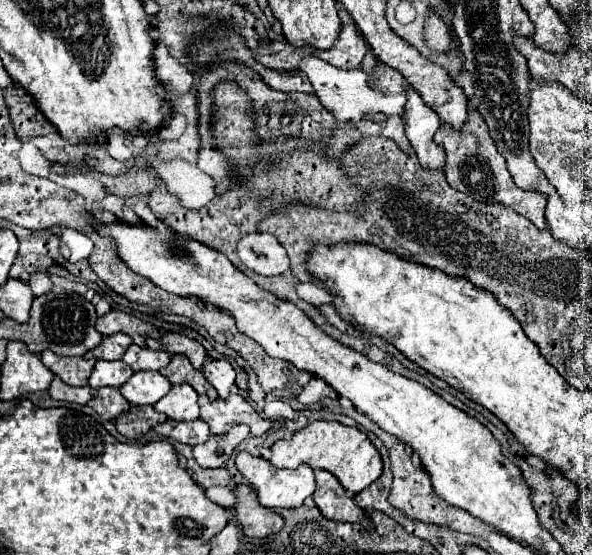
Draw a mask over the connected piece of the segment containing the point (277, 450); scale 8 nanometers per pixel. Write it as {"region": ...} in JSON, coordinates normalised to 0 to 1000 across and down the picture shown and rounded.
{"region":[[[524,760],[507,778],[493,782],[486,793],[470,793],[459,804],[459,825],[456,832],[466,843],[500,843],[507,836],[520,836],[524,843],[541,843],[561,850],[574,872],[601,894],[608,883],[625,876],[642,854],[645,854],[645,825],[625,789],[608,778],[605,771],[581,768],[574,760]]]}

